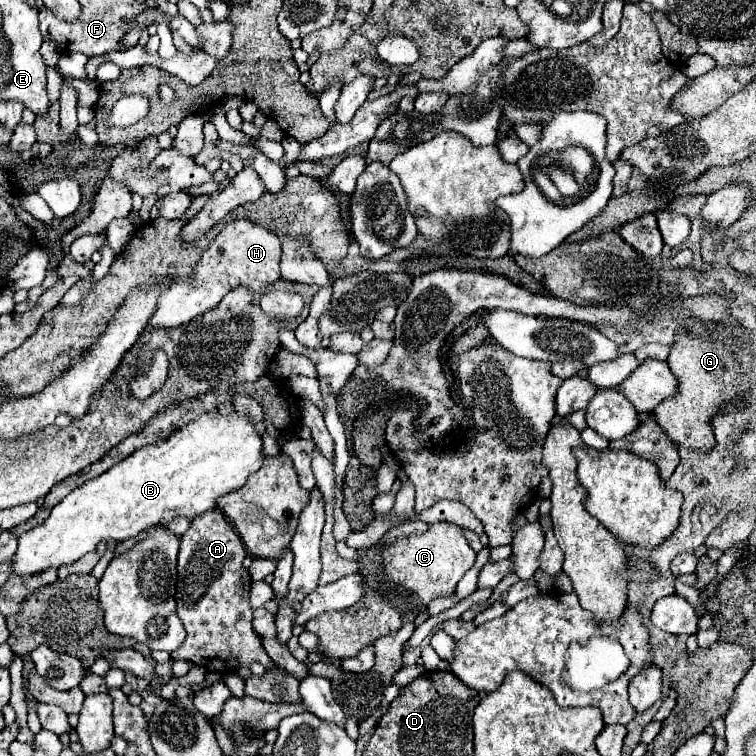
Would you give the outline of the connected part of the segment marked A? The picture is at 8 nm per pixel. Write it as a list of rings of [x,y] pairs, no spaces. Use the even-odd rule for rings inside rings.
[[[210,510],[204,516],[194,518],[194,528],[182,536],[180,552],[178,552],[178,582],[176,582],[176,604],[178,616],[186,628],[186,640],[174,650],[172,658],[182,658],[204,666],[208,672],[232,674],[238,666],[250,666],[252,662],[260,662],[264,668],[272,666],[270,656],[264,652],[260,644],[260,636],[252,630],[252,610],[248,604],[250,592],[250,574],[242,568],[242,560],[246,558],[246,548],[234,532],[232,524],[227,521],[220,510]]]

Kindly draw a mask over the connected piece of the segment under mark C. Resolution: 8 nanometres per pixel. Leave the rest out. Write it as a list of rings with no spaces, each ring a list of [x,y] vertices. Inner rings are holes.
[[[434,522],[422,534],[398,538],[392,544],[374,544],[358,550],[358,572],[364,578],[366,594],[358,600],[358,610],[326,610],[306,622],[306,628],[320,640],[320,650],[334,658],[356,656],[386,632],[396,632],[402,624],[416,620],[430,600],[452,594],[458,580],[474,566],[476,552],[468,546],[458,524]]]

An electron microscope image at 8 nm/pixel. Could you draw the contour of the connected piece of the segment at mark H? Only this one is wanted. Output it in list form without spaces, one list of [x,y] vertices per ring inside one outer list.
[[[236,220],[228,222],[222,232],[214,238],[214,242],[204,250],[202,258],[194,266],[194,274],[186,280],[178,280],[170,286],[170,290],[158,300],[158,308],[154,316],[150,318],[146,330],[142,332],[140,340],[152,330],[152,328],[176,328],[186,322],[190,322],[194,316],[216,308],[222,296],[230,292],[236,286],[246,286],[254,292],[260,292],[262,288],[274,284],[280,278],[280,244],[278,238],[266,230],[264,226],[252,222],[252,220]]]

